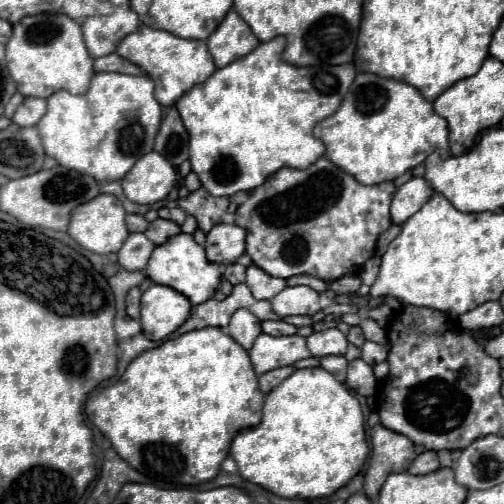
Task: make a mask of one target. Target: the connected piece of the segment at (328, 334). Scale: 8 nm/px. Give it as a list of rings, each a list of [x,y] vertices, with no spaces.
[[[326,328],[308,336],[308,350],[316,358],[330,354],[346,354],[346,346],[348,340],[338,328]]]

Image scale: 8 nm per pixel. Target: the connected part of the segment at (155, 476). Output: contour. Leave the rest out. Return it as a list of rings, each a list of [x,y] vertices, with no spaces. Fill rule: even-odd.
[[[204,328],[186,332],[174,340],[162,342],[158,348],[142,352],[130,362],[116,384],[88,398],[86,414],[110,440],[120,458],[150,480],[174,486],[196,486],[218,474],[234,436],[260,422],[262,404],[264,394],[258,388],[252,362],[248,364],[248,352],[224,330]]]

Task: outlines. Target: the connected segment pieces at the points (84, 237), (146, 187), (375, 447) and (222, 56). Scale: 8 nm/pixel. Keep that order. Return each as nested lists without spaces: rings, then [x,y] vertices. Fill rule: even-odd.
[[[98,194],[92,202],[86,202],[84,206],[76,206],[72,210],[72,222],[68,226],[68,234],[84,248],[94,254],[112,254],[118,252],[128,238],[128,228],[126,228],[126,212],[122,208],[122,202],[112,196],[112,194]]]
[[[152,150],[122,178],[122,188],[128,200],[136,204],[154,204],[168,196],[176,186],[176,180],[176,168],[162,154]]]
[[[376,424],[370,430],[370,438],[372,458],[364,476],[364,492],[370,500],[376,500],[388,474],[408,470],[410,462],[416,458],[416,452],[414,444],[404,438],[404,434],[396,434],[382,424]]]
[[[230,10],[206,44],[216,68],[224,68],[230,62],[250,54],[260,44],[260,40],[254,36],[250,26],[234,10]]]

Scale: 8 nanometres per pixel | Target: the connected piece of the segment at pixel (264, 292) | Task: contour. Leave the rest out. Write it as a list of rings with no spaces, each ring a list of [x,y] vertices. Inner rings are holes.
[[[250,264],[246,268],[246,286],[252,290],[252,296],[258,300],[270,300],[274,298],[280,290],[286,288],[286,280],[274,278],[266,274],[262,268],[256,264]]]

